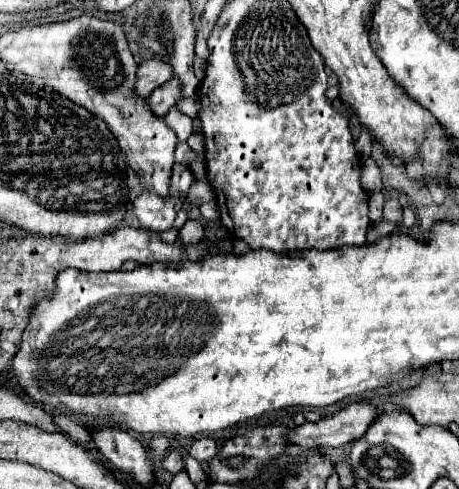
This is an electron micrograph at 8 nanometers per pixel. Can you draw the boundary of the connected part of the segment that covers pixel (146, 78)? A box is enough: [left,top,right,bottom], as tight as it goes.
[135,58,173,96]

